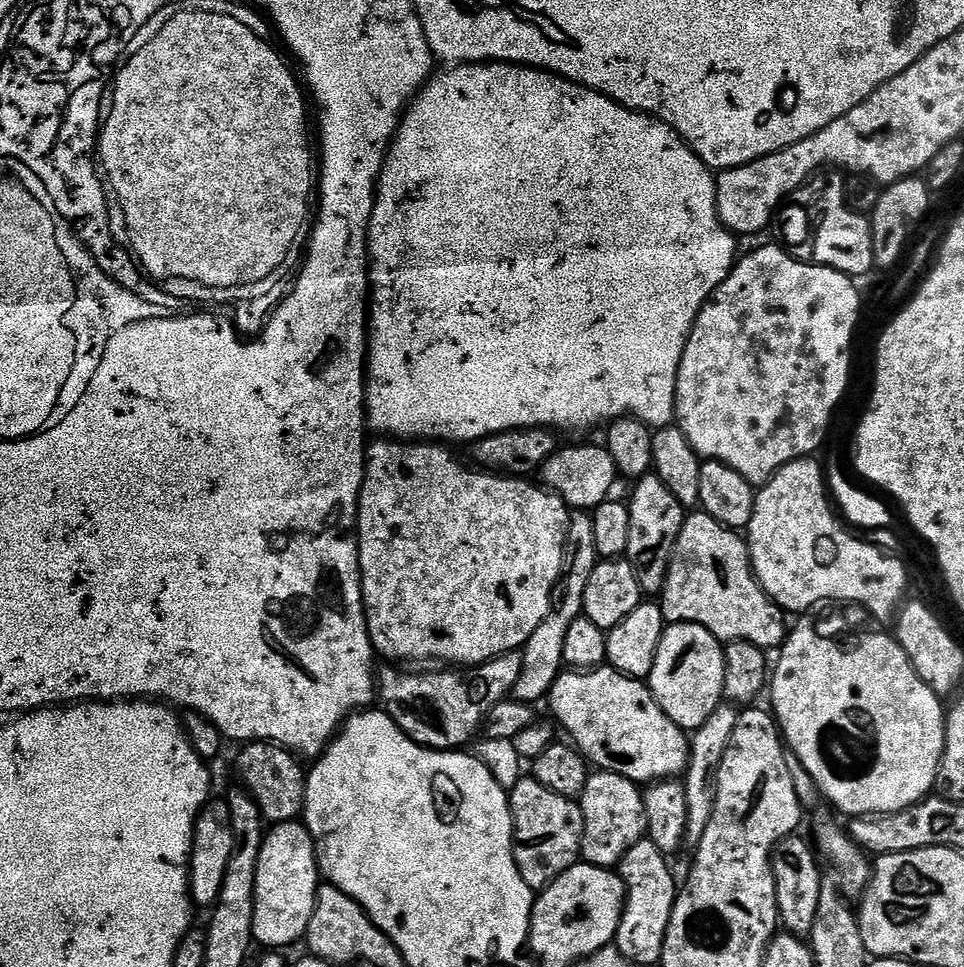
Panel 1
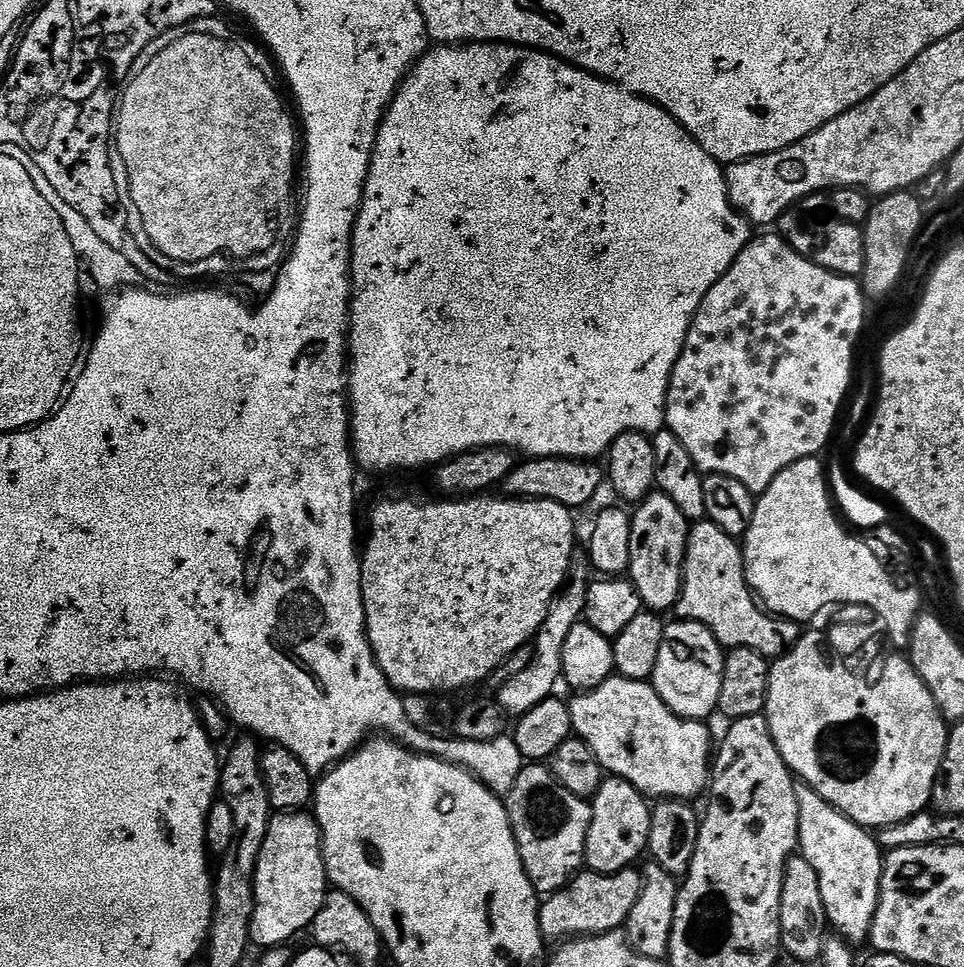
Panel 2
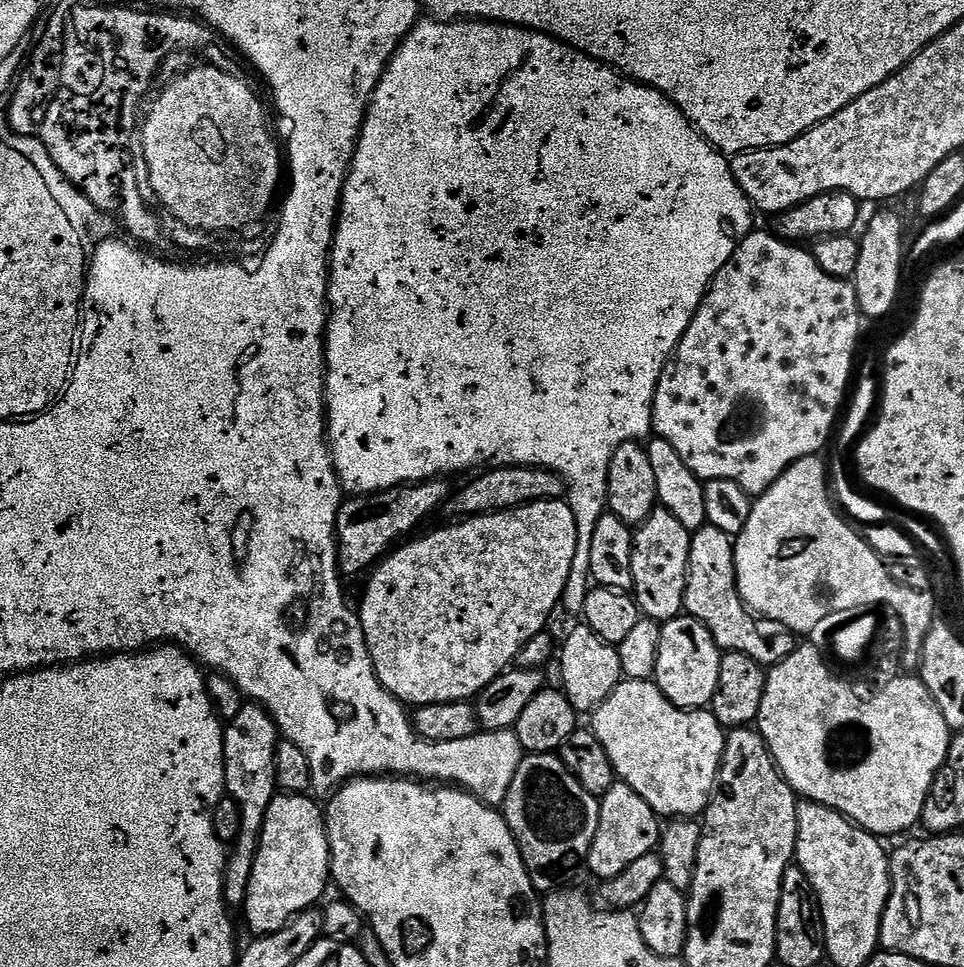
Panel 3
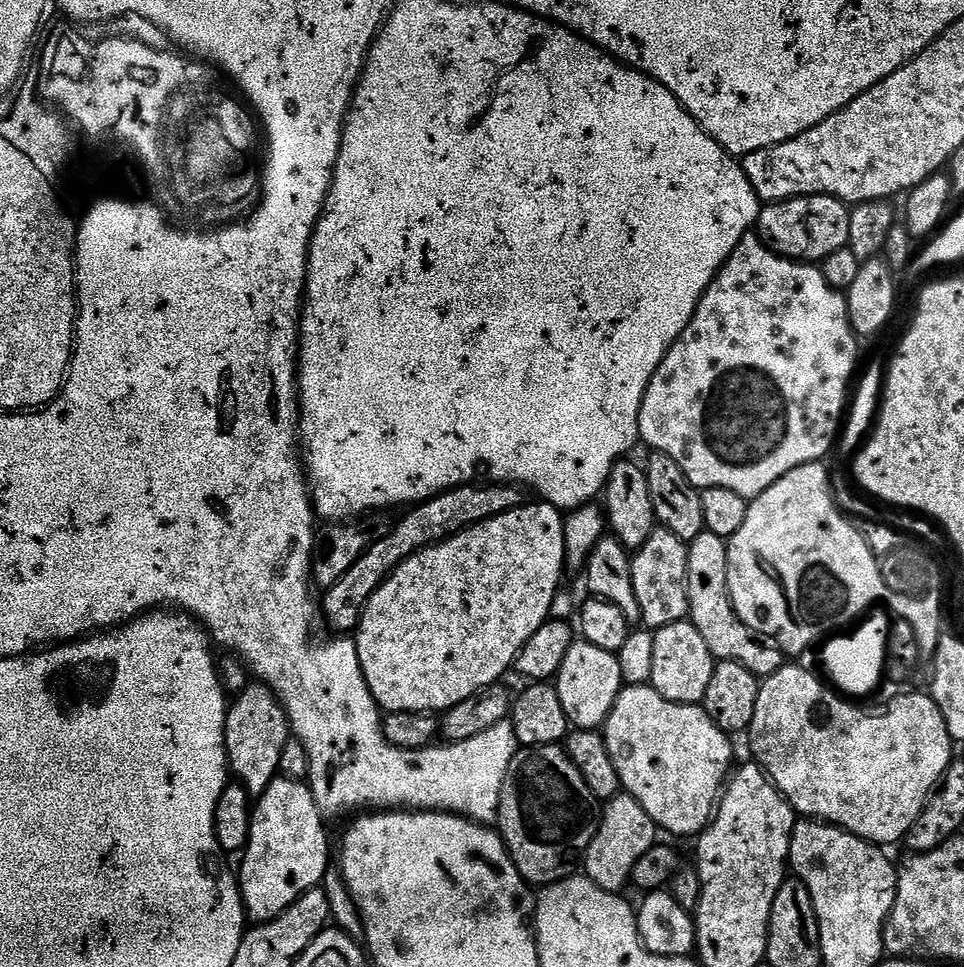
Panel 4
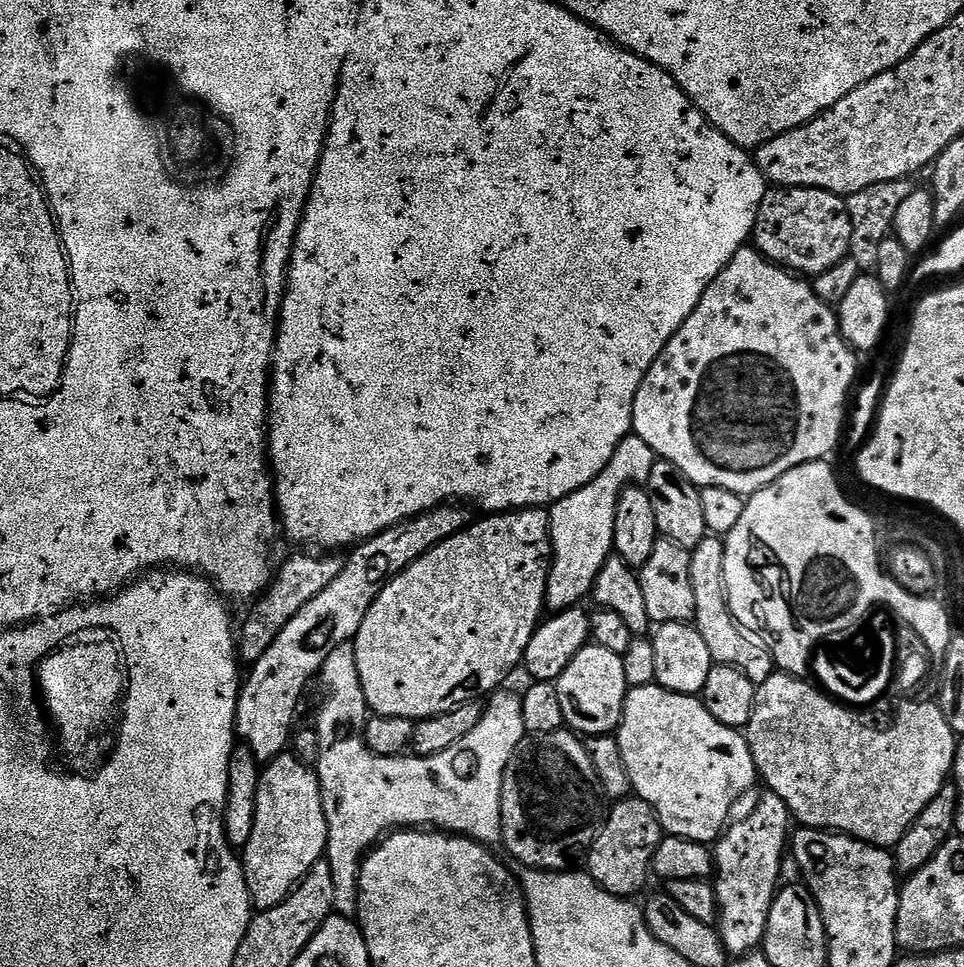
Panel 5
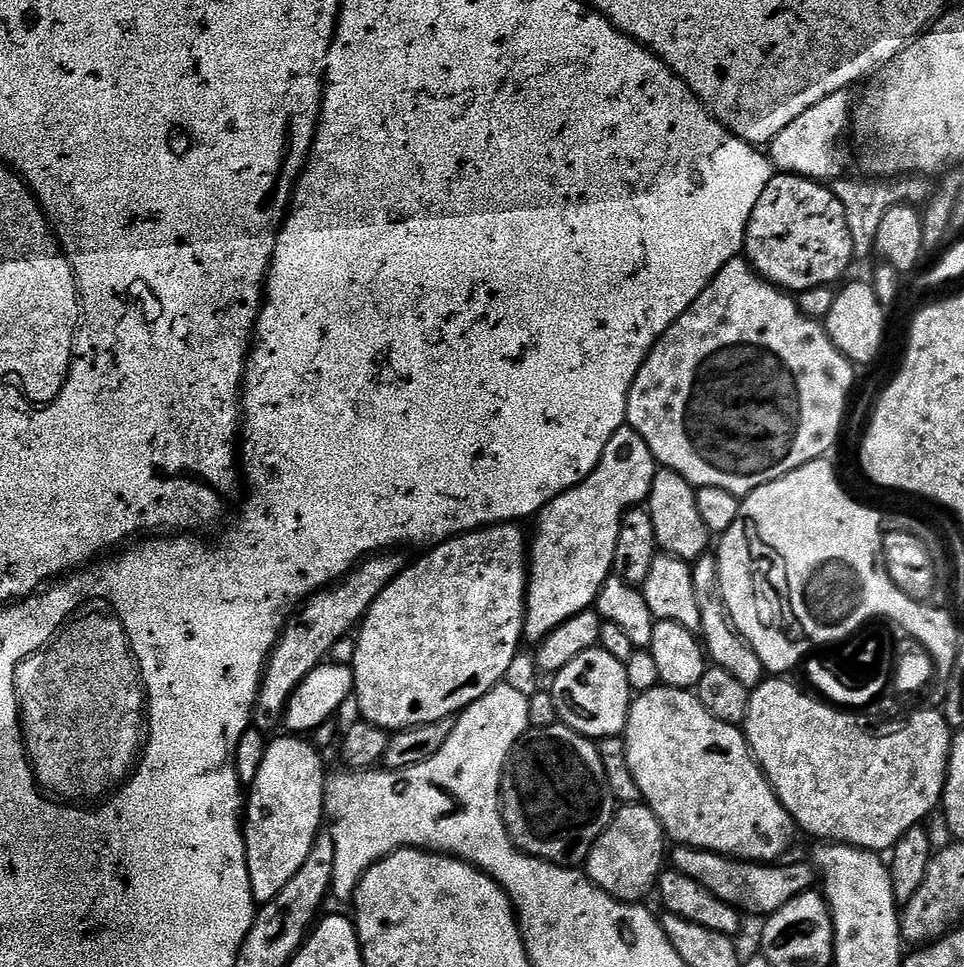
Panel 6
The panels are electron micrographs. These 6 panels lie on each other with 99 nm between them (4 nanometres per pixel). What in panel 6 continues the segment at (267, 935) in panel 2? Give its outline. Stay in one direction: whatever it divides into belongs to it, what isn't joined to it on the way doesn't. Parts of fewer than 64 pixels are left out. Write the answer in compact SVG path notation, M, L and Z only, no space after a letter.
M281 735L277 740L270 741L260 756L260 765L252 776L252 796L250 792L246 800L246 815L242 820L252 897L260 906L278 898L282 886L286 886L286 882L290 882L290 878L298 874L306 854L310 854L310 846L314 846L314 838L322 831L322 825L326 820L324 815L326 771L324 772L324 760L320 757L323 756L321 749L315 748L311 739L303 735Z

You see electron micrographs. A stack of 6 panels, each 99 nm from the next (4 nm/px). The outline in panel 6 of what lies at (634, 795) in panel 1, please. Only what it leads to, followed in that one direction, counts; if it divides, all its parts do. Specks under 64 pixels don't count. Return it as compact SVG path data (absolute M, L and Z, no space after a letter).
M625 804L617 807L616 817L610 822L610 826L593 844L588 862L586 874L602 891L608 892L616 900L625 902L643 901L643 896L653 895L660 879L660 873L666 868L666 848L664 852L664 840L666 833L660 824L659 818L652 813L647 804Z

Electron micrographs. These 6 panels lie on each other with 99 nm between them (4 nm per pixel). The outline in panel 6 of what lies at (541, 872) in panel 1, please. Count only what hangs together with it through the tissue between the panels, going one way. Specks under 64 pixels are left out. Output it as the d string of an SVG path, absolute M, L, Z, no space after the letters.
M562 723L545 728L529 727L521 740L512 749L504 765L502 777L502 811L504 824L516 846L539 860L549 860L564 868L579 869L587 865L588 855L597 838L610 826L616 817L618 801L610 790L606 778L606 766L600 757L600 749L589 737L567 728Z

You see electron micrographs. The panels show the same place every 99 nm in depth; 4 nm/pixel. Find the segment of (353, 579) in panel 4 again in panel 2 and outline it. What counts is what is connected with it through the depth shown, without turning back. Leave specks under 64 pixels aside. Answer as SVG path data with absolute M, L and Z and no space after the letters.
M537 456L528 458L523 462L517 463L514 471L504 479L502 490L505 490L503 493L510 498L518 500L549 500L550 502L558 502L566 509L577 510L576 508L586 507L599 494L600 483L602 485L605 483L605 469L601 465L599 468L596 464L599 463L592 460L572 460L569 456Z

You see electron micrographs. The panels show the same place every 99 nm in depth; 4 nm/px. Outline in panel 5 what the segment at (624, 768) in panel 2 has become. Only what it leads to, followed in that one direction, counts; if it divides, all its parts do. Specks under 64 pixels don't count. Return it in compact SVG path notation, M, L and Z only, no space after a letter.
M657 683L629 688L618 739L633 793L655 810L669 836L707 845L719 840L736 799L758 780L747 735L722 726L699 695L671 692Z

